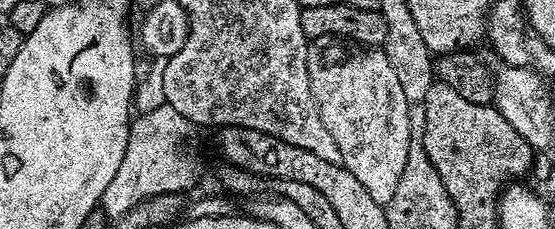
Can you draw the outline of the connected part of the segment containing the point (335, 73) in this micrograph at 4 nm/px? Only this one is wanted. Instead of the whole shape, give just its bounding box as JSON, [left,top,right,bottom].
[310,49,410,205]

